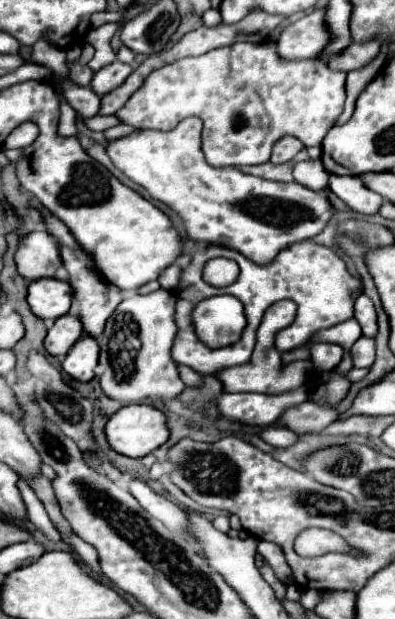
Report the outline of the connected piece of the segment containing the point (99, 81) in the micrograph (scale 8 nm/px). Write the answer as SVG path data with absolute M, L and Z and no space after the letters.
M111 62L111 64L103 66L99 72L94 73L90 86L95 90L95 94L103 96L103 94L115 90L131 72L133 72L133 68L129 64Z

